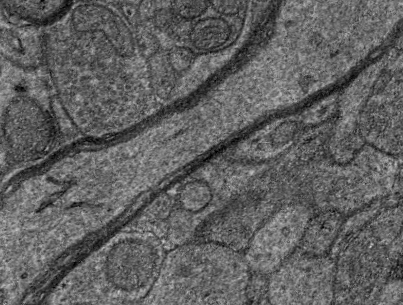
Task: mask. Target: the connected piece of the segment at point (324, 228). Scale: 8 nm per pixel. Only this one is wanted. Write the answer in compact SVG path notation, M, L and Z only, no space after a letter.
M337 212L316 213L308 224L299 249L310 256L325 256L335 240L344 217Z

